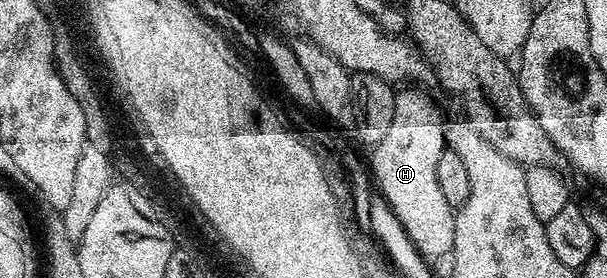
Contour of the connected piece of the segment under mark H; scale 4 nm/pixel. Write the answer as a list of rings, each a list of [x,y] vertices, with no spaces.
[[[400,88],[396,90],[394,120],[390,123],[390,129],[386,132],[386,136],[382,136],[382,140],[378,145],[371,147],[370,154],[372,154],[372,166],[370,165],[370,174],[374,179],[375,189],[386,201],[388,201],[388,207],[394,212],[394,216],[398,216],[398,220],[402,224],[406,236],[410,236],[410,240],[415,244],[416,251],[419,252],[425,260],[435,260],[438,256],[450,254],[452,252],[452,245],[454,244],[454,224],[456,223],[456,210],[450,204],[446,204],[446,196],[442,196],[442,188],[438,188],[438,174],[436,172],[438,156],[442,156],[442,152],[446,148],[446,121],[444,122],[443,116],[440,115],[439,108],[432,103],[430,95],[423,94],[420,90],[404,89],[408,88]]]

